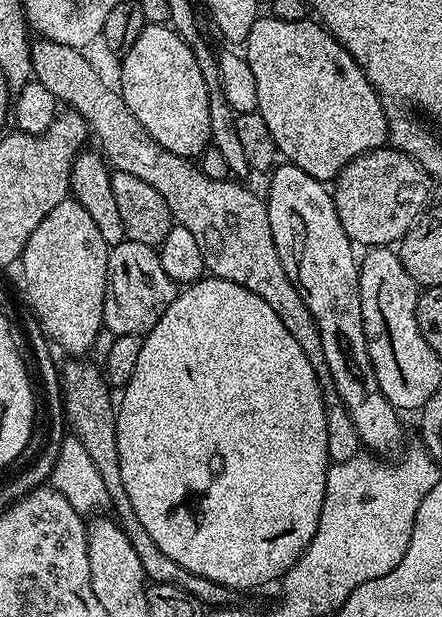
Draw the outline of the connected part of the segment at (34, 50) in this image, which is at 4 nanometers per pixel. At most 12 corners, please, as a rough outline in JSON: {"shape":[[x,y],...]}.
{"shape":[[30,44],[34,80],[145,179],[204,270],[261,295],[323,392],[329,462],[360,456],[266,200],[137,123],[83,49]]}

